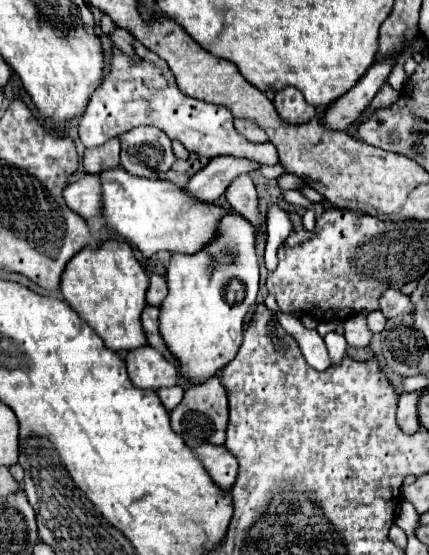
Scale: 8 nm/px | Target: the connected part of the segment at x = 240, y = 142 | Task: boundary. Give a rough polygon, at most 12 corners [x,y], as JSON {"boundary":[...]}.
{"boundary":[[116,46],[80,118],[86,148],[154,126],[188,152],[278,164],[228,108]]}

